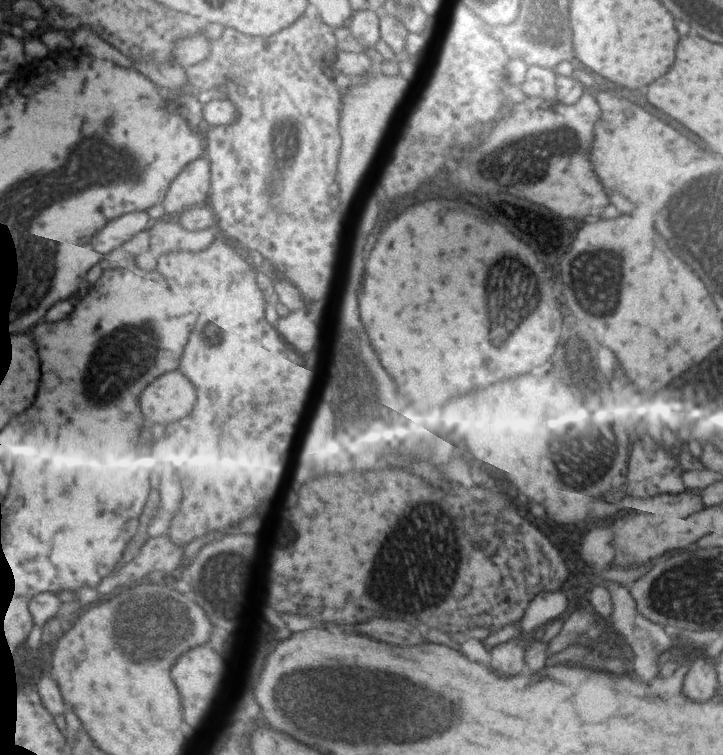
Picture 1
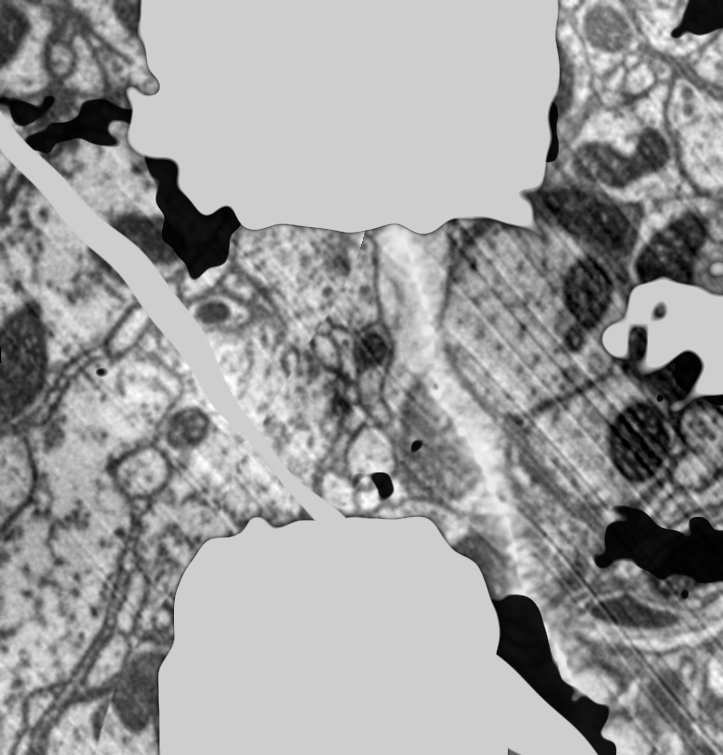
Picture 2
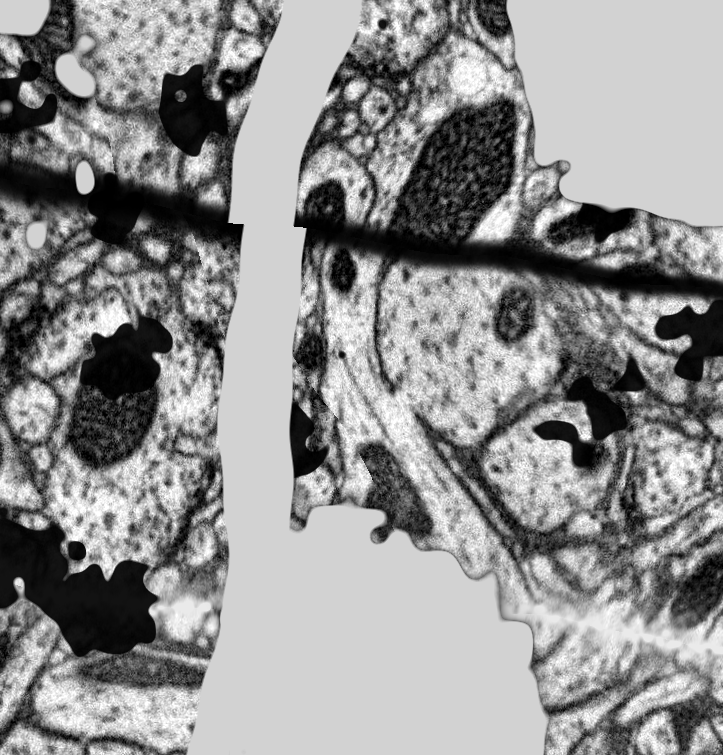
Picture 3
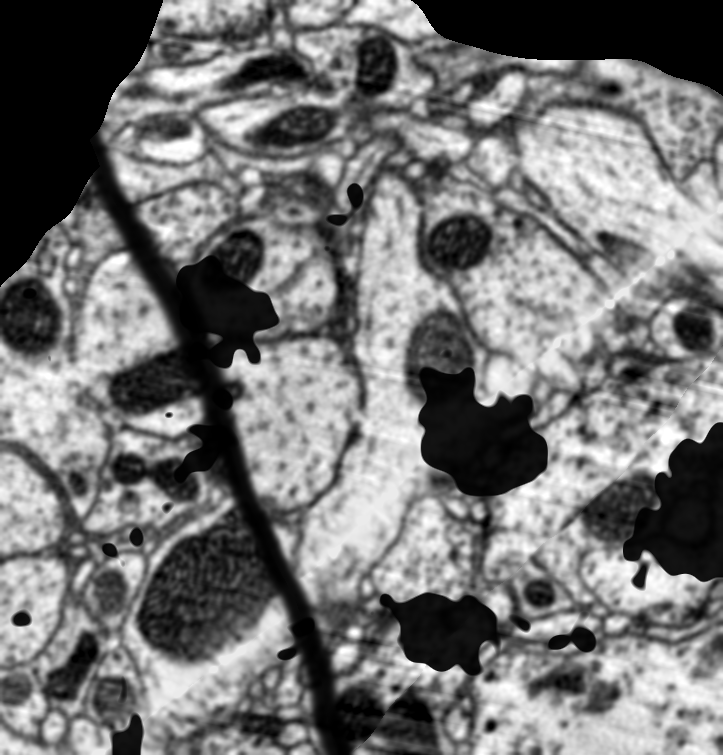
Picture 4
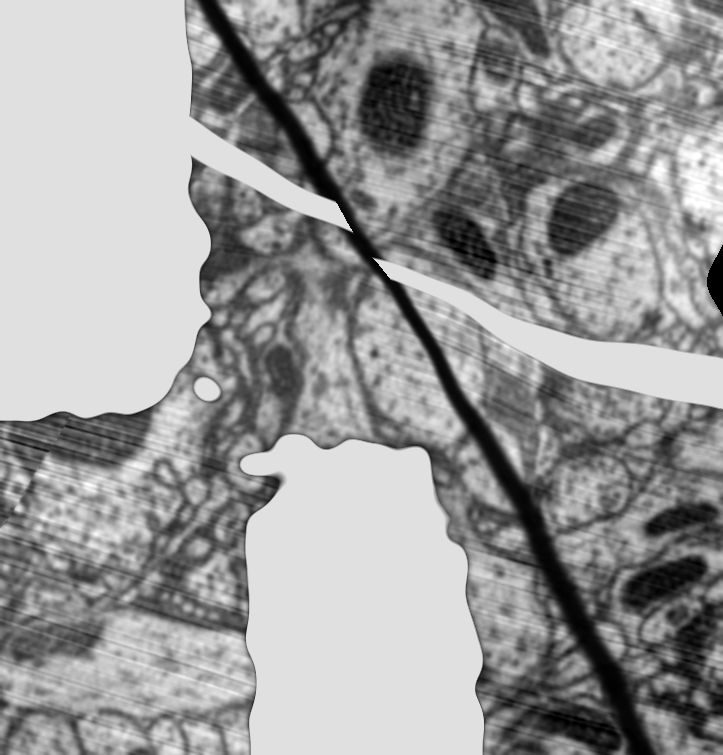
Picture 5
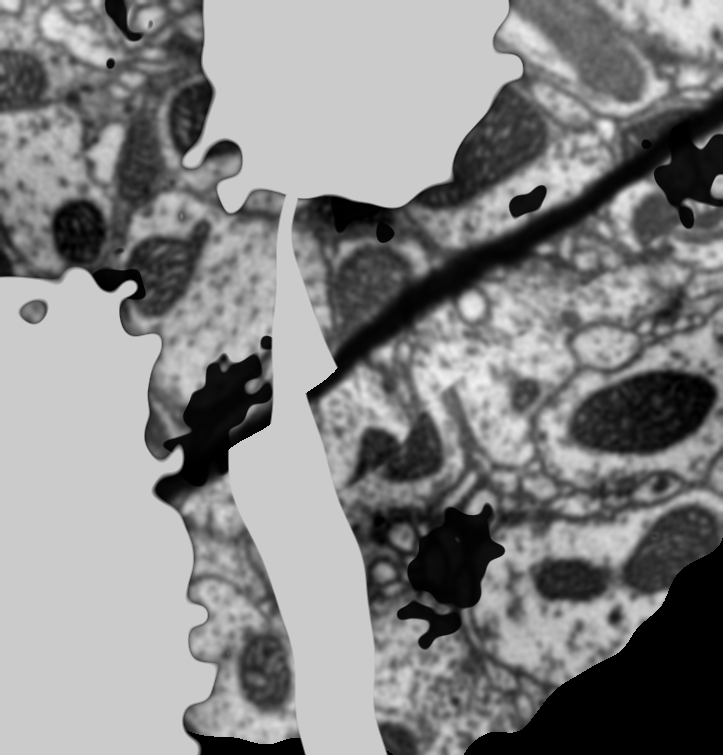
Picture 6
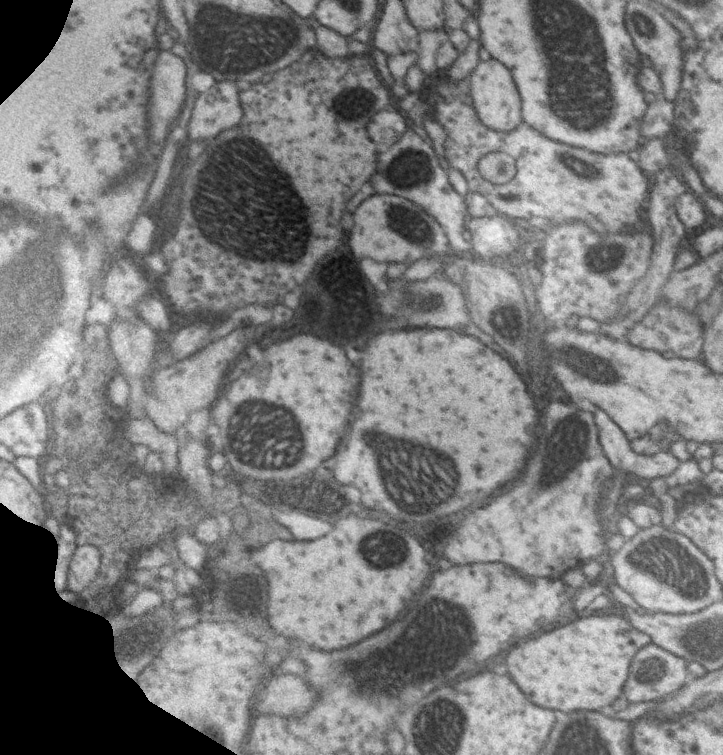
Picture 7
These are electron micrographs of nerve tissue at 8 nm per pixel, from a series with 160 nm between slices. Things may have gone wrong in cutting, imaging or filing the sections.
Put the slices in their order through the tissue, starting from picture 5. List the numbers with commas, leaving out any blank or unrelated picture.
5, 3, 4, 2, 1, 6, 7

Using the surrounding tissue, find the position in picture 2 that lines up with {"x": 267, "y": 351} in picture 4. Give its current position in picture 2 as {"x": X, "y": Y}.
{"x": 565, "y": 391}

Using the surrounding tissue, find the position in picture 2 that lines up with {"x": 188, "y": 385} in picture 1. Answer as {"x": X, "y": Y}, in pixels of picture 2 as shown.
{"x": 180, "y": 462}

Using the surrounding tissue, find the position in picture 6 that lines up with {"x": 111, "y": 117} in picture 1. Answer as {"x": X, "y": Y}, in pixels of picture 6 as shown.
{"x": 500, "y": 601}

